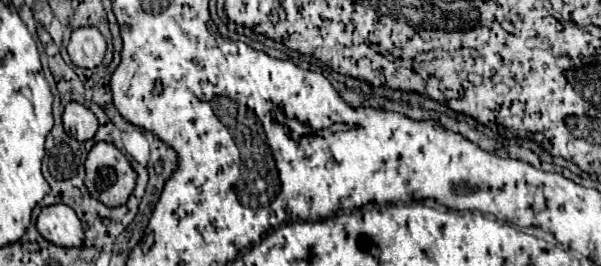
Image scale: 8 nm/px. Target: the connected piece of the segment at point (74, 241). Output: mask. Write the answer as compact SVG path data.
M68 205L44 207L36 227L46 241L58 247L82 247L84 243L84 227Z

